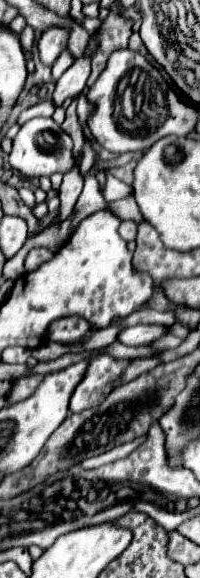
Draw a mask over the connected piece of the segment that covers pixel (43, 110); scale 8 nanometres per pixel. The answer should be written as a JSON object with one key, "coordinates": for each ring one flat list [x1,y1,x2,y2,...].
{"coordinates":[[43,99,36,105,23,111,17,120,17,124,22,126,25,122,35,117,51,117,55,111,56,105,52,100]]}

